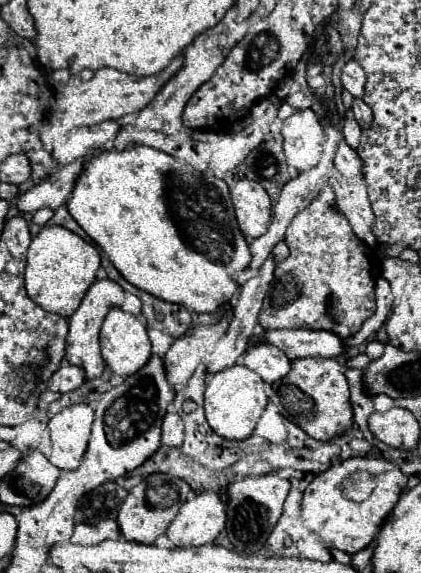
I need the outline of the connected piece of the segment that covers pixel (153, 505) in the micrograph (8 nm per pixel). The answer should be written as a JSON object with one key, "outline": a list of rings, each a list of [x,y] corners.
{"outline":[[[154,474],[154,476],[144,478],[142,484],[134,486],[128,492],[128,496],[118,508],[116,524],[118,524],[120,536],[124,540],[138,542],[138,544],[154,544],[154,540],[166,532],[178,508],[186,502],[188,492],[190,492],[190,486],[186,482],[168,474]]]}

